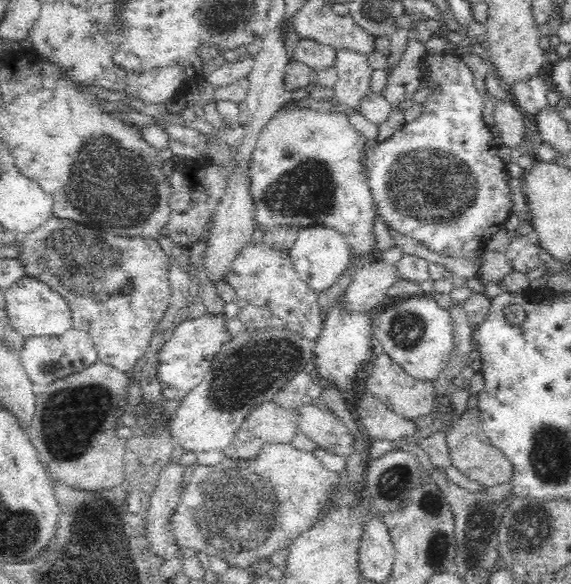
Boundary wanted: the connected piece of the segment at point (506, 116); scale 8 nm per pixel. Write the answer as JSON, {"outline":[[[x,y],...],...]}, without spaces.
{"outline":[[[508,98],[498,100],[494,104],[495,124],[497,129],[502,133],[502,144],[509,148],[524,147],[526,145],[526,134],[529,132],[522,110]]]}

